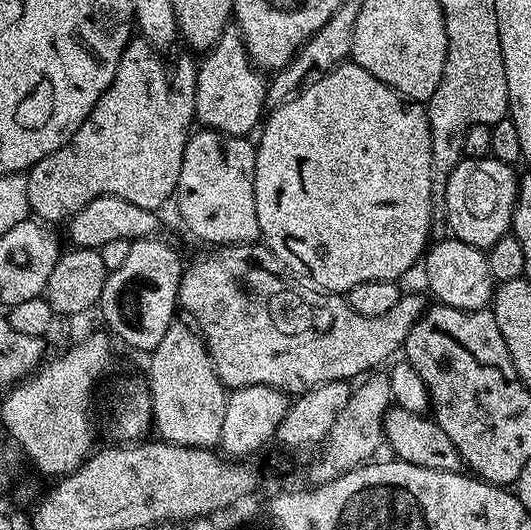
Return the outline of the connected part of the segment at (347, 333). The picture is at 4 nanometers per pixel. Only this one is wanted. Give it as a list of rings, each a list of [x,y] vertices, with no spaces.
[[[257,242],[218,245],[207,251],[210,252],[183,270],[178,286],[178,306],[195,319],[193,322],[210,353],[210,360],[230,389],[268,385],[281,387],[287,393],[303,393],[326,382],[357,380],[381,368],[378,366],[389,355],[397,351],[399,354],[412,325],[416,325],[428,307],[425,294],[402,293],[388,313],[380,313],[380,317],[364,317],[356,313],[341,294],[323,291],[291,273],[265,245]]]

